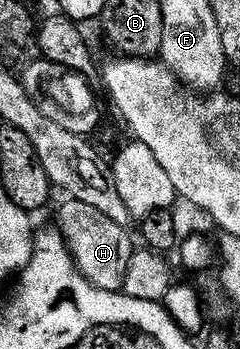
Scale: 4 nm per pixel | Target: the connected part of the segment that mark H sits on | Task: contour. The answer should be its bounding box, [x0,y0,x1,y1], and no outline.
[55,197,134,291]

